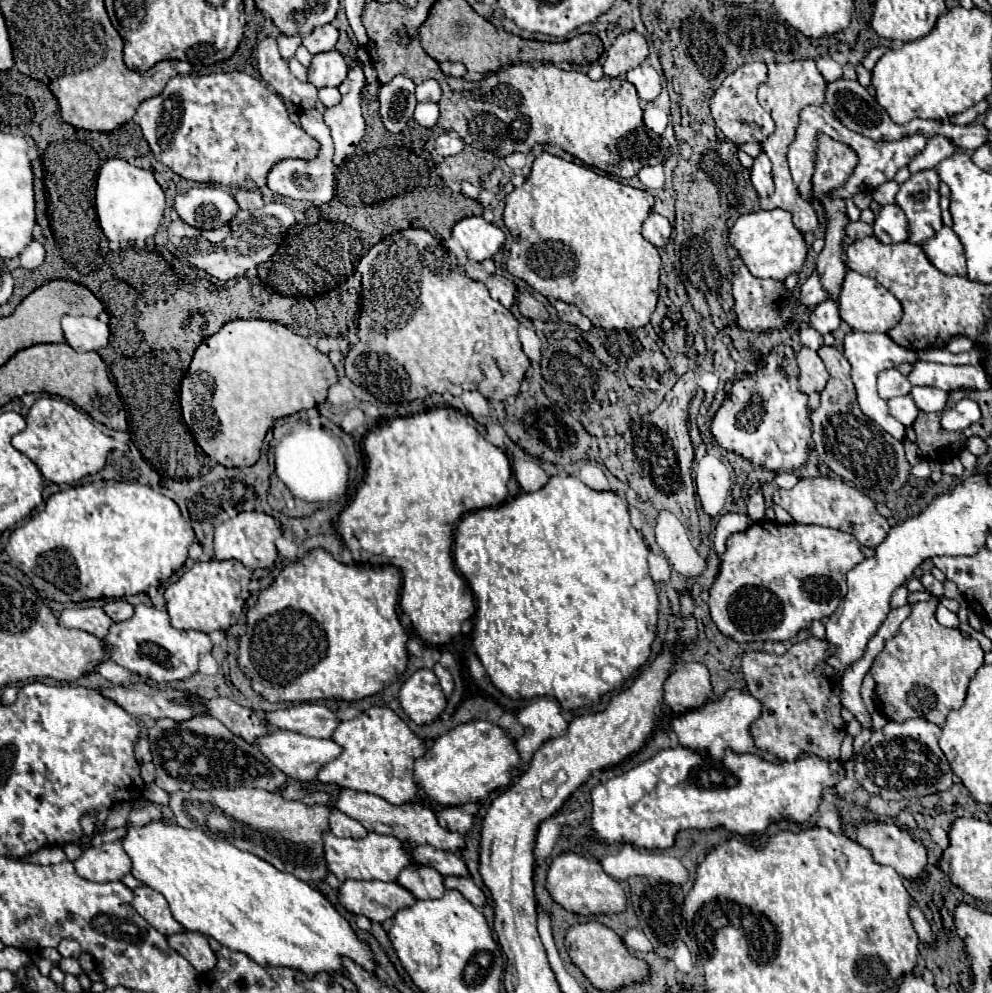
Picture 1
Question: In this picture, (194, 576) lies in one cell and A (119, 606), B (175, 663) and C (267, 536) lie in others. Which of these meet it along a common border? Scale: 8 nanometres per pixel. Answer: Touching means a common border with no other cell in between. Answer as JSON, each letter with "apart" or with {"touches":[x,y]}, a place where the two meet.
{"A":"apart","B":{"touches":[182,629]},"C":{"touches":[233,559]}}

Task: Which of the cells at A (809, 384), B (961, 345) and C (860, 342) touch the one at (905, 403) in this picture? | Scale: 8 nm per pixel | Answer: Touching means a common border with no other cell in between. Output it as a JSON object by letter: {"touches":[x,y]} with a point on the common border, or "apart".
{"A":"apart","B":"apart","C":{"touches":[895,417]}}

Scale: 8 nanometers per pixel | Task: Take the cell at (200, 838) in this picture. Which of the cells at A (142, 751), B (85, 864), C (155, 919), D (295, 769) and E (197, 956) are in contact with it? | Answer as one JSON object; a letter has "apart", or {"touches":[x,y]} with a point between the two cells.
{"A":"apart","B":{"touches":[127,855]},"C":{"touches":[167,903]},"D":"apart","E":{"touches":[197,931]}}

